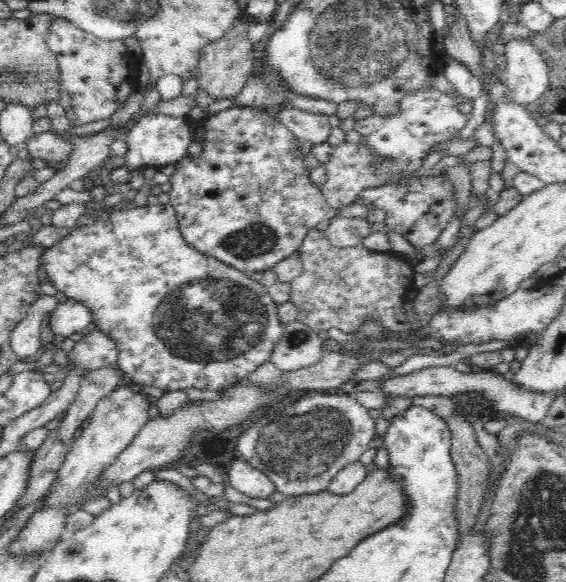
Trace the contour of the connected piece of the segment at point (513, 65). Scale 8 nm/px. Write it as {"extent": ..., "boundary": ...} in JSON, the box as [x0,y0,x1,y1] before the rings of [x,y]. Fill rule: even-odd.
{"extent":[502,39,550,107],"boundary":[[[513,39],[505,43],[503,52],[507,67],[502,75],[511,91],[508,99],[525,107],[537,101],[550,84],[549,68],[539,50],[527,39]]]}

